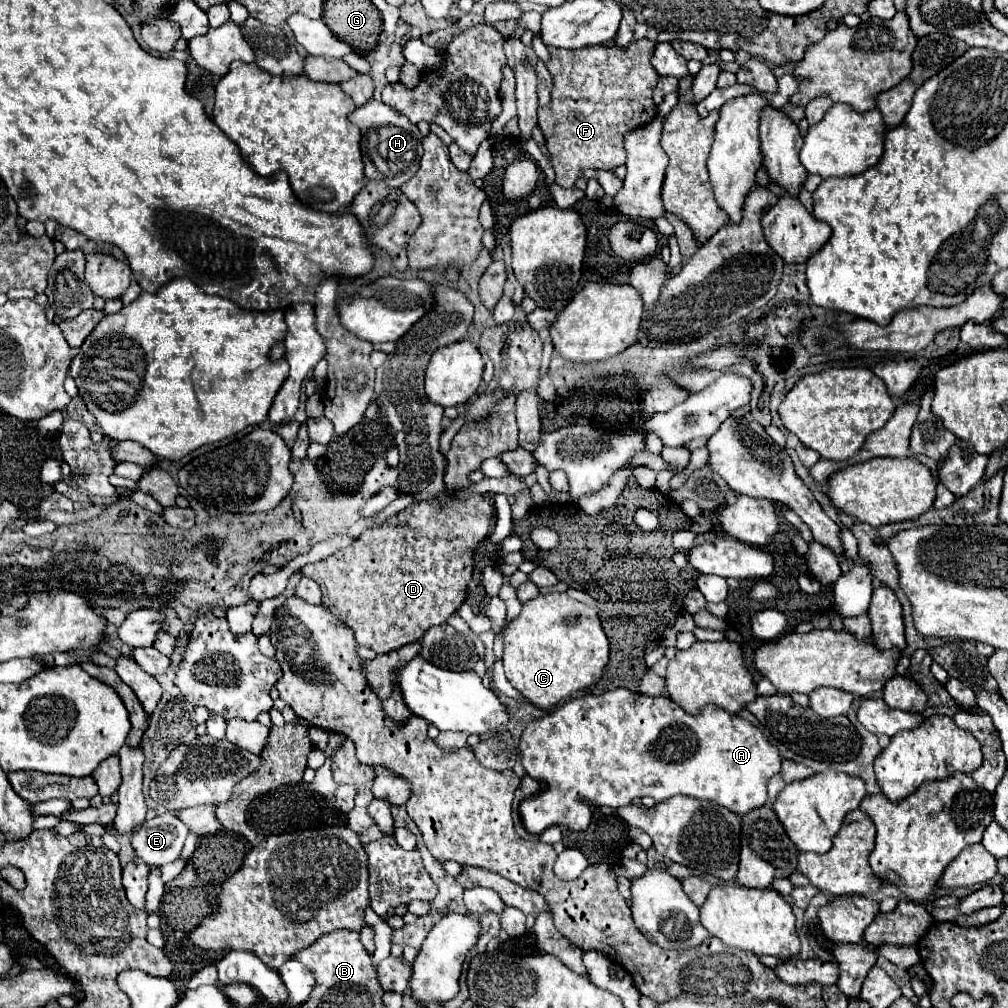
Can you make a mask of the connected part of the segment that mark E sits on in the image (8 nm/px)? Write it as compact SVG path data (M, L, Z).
M171 812L145 820L131 836L131 846L151 866L161 866L177 860L189 830Z

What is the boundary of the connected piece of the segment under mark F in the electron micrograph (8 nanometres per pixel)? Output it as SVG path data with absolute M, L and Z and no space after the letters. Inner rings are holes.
M641 38L627 48L615 44L599 44L581 48L581 52L565 52L549 48L549 74L553 76L551 104L539 108L539 128L545 136L547 150L555 168L555 182L563 188L573 188L577 178L587 168L615 170L627 160L623 136L643 128L657 116L657 106L651 98L659 82L659 74L651 66L655 44Z

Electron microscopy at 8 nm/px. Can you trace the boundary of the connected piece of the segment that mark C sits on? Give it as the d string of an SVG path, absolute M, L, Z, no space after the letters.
M559 592L529 600L505 630L503 644L507 680L537 708L551 708L573 692L589 688L609 662L609 640L597 610Z

